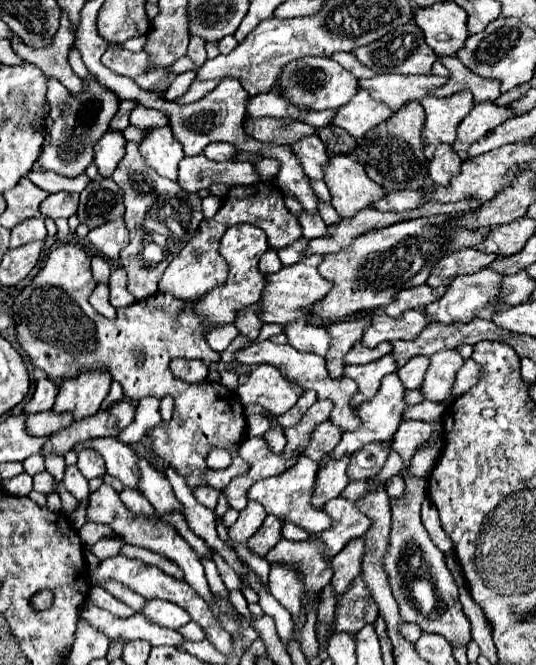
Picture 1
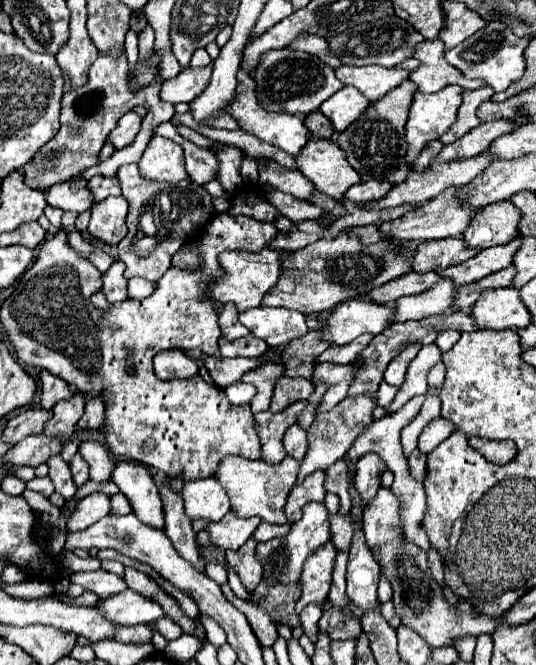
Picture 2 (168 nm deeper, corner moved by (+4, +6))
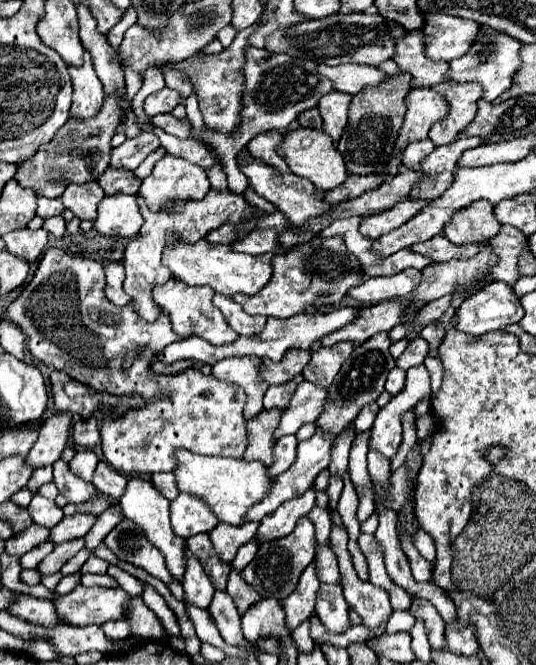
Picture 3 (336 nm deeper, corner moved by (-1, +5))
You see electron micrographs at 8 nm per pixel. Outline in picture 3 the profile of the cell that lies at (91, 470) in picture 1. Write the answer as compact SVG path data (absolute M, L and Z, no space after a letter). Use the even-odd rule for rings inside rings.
M100 461L96 471L94 471L94 487L114 499L120 499L120 495L124 495L124 489L126 489L126 475L110 469L108 463Z

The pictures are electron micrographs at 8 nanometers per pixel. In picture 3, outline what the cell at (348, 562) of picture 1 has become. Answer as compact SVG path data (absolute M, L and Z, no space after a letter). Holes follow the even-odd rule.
M312 561L302 577L300 577L300 583L296 587L296 591L284 599L284 609L286 609L286 619L288 619L288 627L290 631L296 629L304 619L308 619L312 613L314 613L314 605L316 605L316 593L320 589L322 581L318 579L318 573L316 573L316 563Z

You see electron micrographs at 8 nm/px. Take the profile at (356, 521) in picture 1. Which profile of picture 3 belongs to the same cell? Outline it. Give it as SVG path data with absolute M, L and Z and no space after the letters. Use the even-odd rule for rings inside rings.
M302 517L292 535L262 543L260 551L256 553L252 563L242 571L242 575L244 579L248 579L248 583L252 583L252 587L256 587L256 591L260 591L262 597L286 599L296 589L300 575L306 569L306 565L314 559L314 553L316 553L316 529L308 517Z

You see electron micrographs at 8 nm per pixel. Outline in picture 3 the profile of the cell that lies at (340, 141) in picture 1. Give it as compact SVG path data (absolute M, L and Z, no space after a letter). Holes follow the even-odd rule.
M308 109L300 115L298 119L300 127L312 127L312 129L322 129L322 117L320 117L320 111L318 109Z

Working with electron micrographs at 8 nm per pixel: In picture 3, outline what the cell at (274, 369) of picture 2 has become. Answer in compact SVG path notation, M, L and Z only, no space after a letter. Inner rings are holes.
M228 357L212 367L212 375L216 379L234 383L246 391L246 395L248 395L248 401L244 407L246 419L256 417L264 409L262 397L268 389L268 383L262 379L260 367L262 367L262 363L256 357Z

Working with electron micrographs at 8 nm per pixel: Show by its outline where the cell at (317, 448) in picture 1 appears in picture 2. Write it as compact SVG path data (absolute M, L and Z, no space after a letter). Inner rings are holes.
M293 424L283 436L283 446L285 446L287 456L291 456L295 460L301 460L307 452L307 434L305 434L305 430L301 430L297 424Z

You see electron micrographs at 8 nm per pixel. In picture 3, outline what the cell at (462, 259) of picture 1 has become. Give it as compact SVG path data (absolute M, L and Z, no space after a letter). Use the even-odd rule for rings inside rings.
M436 235L424 243L416 243L412 247L412 251L442 263L442 261L450 261L450 259L470 259L480 251L480 247L478 245L454 245L444 235Z

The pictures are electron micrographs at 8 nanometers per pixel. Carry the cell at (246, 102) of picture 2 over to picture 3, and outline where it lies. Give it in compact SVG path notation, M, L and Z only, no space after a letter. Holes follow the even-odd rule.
M254 23L242 31L238 31L234 43L230 47L226 47L222 53L218 55L206 55L206 53L198 53L194 55L190 61L182 61L176 67L180 67L182 71L186 71L190 75L192 85L196 87L198 93L198 103L200 103L200 111L204 115L204 123L208 129L224 133L224 135L232 135L240 125L242 125L242 109L244 109L244 51L250 45L248 39L250 35L260 27L260 23Z

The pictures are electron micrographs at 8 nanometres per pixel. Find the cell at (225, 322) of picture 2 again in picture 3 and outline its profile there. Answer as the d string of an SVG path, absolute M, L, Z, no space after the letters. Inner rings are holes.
M170 279L164 285L156 285L152 289L152 299L162 309L166 309L166 313L172 319L174 331L178 335L184 335L184 337L198 335L198 337L210 341L212 345L228 345L228 343L234 343L240 335L236 335L236 331L232 331L232 327L224 319L222 311L218 307L214 307L212 297L214 297L214 291L210 287L190 287L186 283L180 283L178 279Z

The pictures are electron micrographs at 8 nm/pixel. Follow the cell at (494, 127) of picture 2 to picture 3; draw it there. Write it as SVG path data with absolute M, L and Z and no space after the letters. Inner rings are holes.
M460 135L460 139L456 139L456 143L436 147L432 151L432 155L428 155L428 159L424 159L424 163L420 167L422 171L428 171L428 179L424 179L424 183L420 183L420 191L416 191L416 195L412 195L412 197L414 199L440 197L454 181L454 171L458 167L462 153L466 149L474 149L474 147L482 145L484 141L486 139L482 139L482 137Z

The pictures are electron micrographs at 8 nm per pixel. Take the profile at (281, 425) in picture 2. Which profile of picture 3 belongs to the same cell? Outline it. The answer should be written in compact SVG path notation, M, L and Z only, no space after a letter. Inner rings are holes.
M270 409L262 411L258 417L248 421L248 451L244 453L244 459L248 461L262 461L262 463L272 463L274 461L274 431L276 425L280 423L282 409Z

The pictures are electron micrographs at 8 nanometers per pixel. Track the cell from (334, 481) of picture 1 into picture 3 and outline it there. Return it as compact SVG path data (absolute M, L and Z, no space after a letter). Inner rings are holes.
M310 487L304 495L290 499L288 503L282 503L272 515L266 515L260 521L260 531L256 537L260 541L272 541L272 539L290 535L294 531L298 519L308 515L314 507L316 507L316 491L314 491L314 487Z

